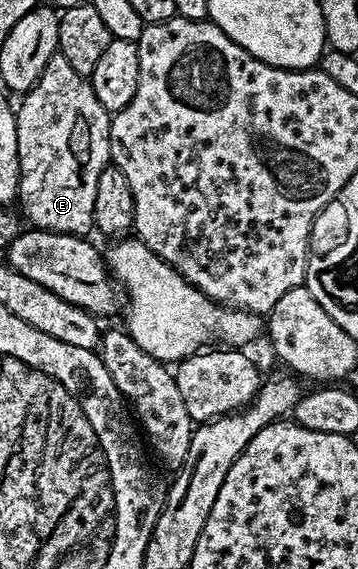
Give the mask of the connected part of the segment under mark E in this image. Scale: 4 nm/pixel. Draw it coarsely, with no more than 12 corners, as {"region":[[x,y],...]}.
{"region":[[59,52],[16,109],[29,226],[93,232],[110,115]]}

